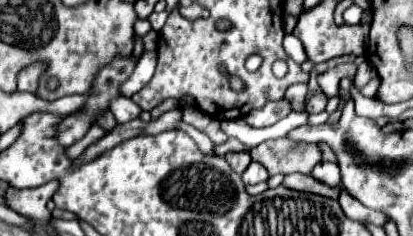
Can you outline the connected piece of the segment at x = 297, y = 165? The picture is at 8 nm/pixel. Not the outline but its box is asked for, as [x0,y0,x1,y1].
[250,137,322,175]

